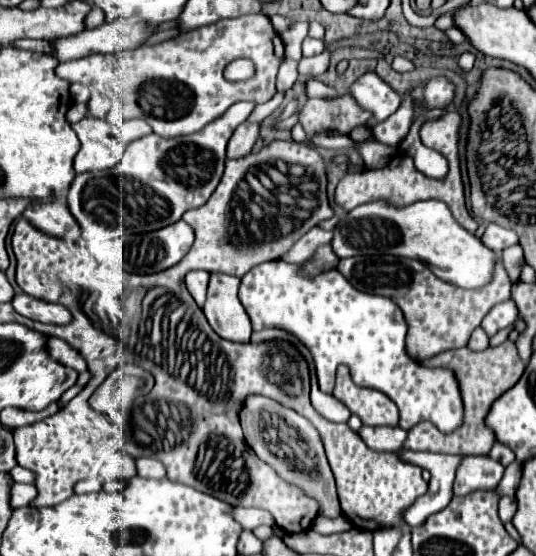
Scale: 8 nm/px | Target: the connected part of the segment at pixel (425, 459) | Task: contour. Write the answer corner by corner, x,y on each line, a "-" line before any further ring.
403,451
403,461
413,463
431,473
429,491
421,495
409,509
403,511
403,519
409,527
421,525
429,515
445,509
453,497
453,479
463,455
437,455

